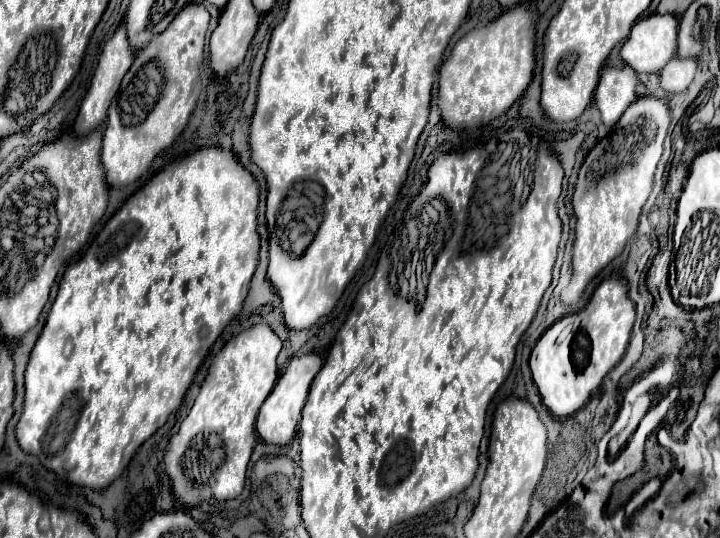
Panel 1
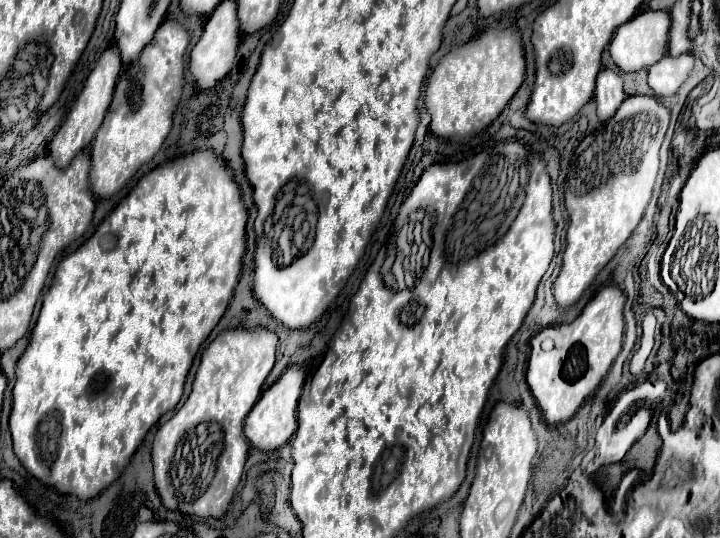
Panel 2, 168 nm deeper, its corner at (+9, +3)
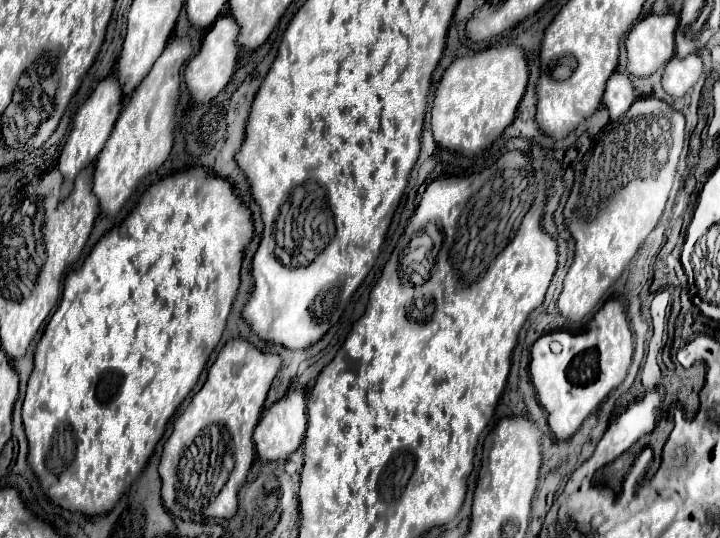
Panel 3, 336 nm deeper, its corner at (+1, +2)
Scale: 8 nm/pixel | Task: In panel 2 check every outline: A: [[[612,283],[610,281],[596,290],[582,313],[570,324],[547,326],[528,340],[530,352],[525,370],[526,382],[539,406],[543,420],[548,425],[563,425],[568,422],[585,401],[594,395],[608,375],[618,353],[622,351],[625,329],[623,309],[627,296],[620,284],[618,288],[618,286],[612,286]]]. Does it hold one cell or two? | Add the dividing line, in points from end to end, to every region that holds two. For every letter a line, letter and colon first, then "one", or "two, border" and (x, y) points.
A: one

